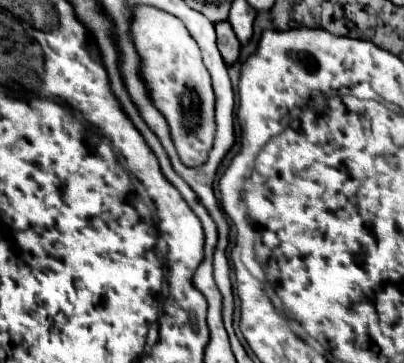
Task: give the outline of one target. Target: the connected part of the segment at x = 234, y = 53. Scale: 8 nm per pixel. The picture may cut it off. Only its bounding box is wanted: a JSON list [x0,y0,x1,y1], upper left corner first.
[215,21,239,65]

